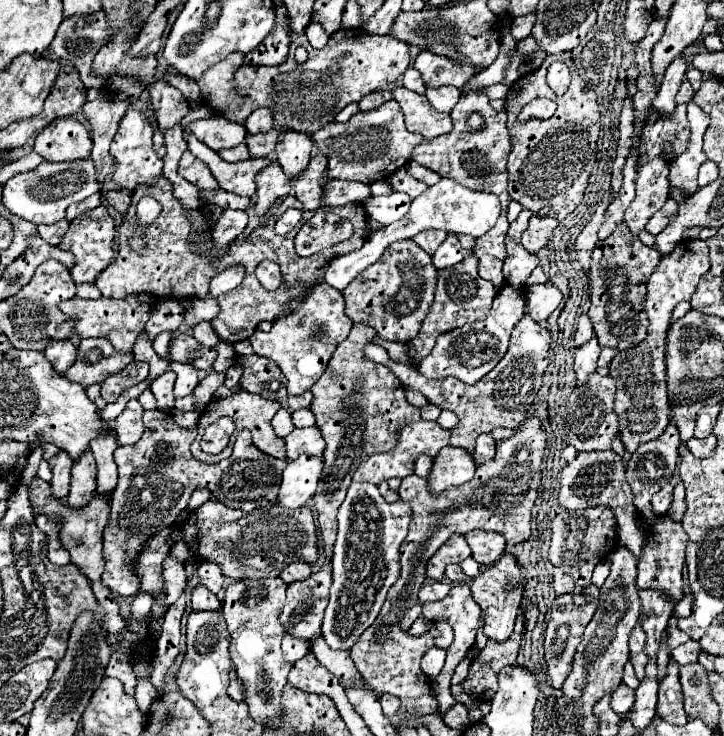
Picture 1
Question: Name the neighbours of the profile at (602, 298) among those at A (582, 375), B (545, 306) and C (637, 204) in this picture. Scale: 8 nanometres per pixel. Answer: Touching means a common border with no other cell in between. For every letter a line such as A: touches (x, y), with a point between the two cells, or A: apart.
A: touches (597, 341)
B: apart
C: touches (629, 229)

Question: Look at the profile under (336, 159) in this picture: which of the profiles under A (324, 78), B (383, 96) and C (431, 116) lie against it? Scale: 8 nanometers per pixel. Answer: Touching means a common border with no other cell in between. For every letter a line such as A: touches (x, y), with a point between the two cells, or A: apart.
A: touches (317, 130)
B: touches (376, 107)
C: touches (404, 120)

